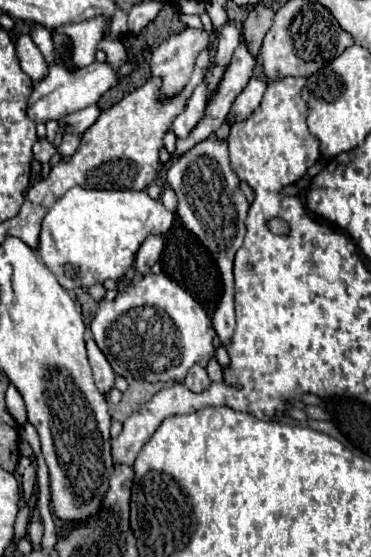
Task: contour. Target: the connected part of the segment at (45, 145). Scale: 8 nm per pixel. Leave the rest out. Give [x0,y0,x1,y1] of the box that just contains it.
[32,139,54,163]

